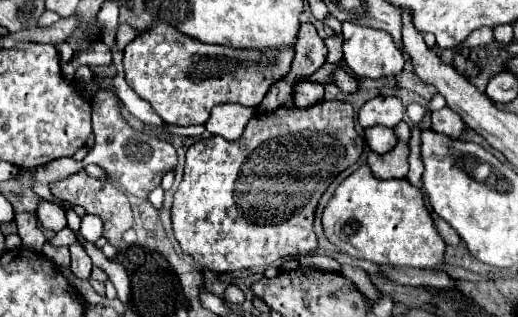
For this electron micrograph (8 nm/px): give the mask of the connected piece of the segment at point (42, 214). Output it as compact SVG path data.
M38 200L38 206L36 206L36 216L38 220L42 222L44 228L48 230L62 230L66 226L66 216L64 216L64 210L54 204L54 202L48 202L48 200Z

